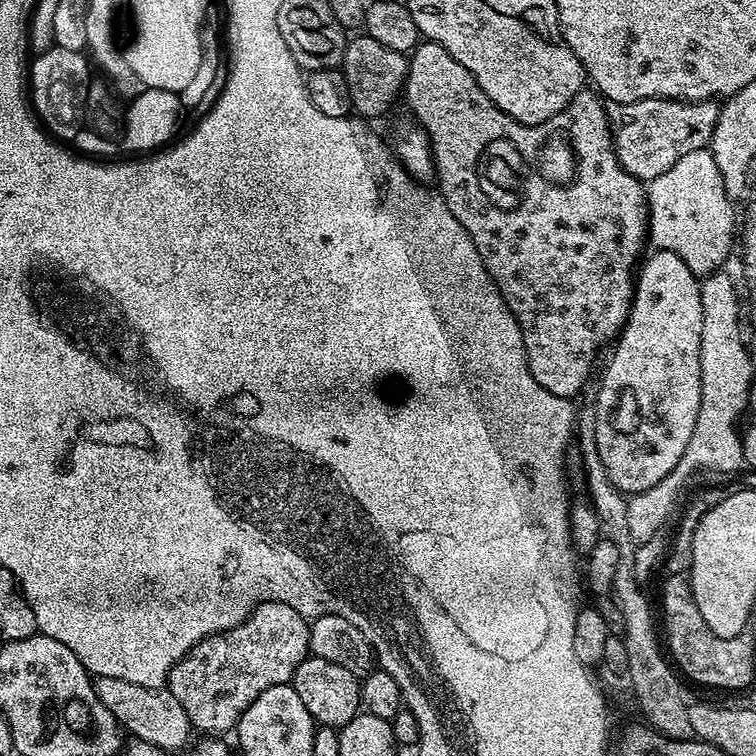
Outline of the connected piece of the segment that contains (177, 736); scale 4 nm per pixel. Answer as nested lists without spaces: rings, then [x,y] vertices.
[[[105,676],[95,677],[94,683],[98,698],[102,698],[106,710],[114,714],[114,718],[125,733],[133,732],[131,735],[135,739],[165,748],[173,753],[183,749],[193,739],[194,729],[190,718],[186,710],[182,710],[182,702],[178,702],[178,698],[174,698],[172,692],[147,688],[140,686],[138,682],[126,682],[122,678]]]

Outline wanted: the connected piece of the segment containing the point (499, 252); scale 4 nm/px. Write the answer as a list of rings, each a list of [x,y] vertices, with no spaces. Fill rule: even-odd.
[[[424,40],[412,49],[408,56],[408,78],[404,81],[403,95],[408,96],[408,106],[416,115],[415,123],[424,129],[428,136],[428,144],[432,147],[432,161],[436,163],[435,183],[440,183],[438,194],[446,202],[450,214],[462,222],[462,226],[470,234],[478,254],[488,271],[488,279],[498,286],[504,299],[504,307],[513,321],[520,328],[520,343],[526,354],[526,362],[530,374],[534,374],[534,382],[542,386],[542,390],[550,390],[550,394],[579,397],[583,386],[593,375],[592,363],[603,344],[611,345],[624,331],[628,314],[632,311],[634,295],[634,269],[641,263],[640,251],[646,246],[649,235],[649,204],[646,188],[621,166],[616,157],[616,149],[612,147],[612,131],[608,125],[608,109],[605,101],[595,91],[585,90],[569,102],[568,107],[557,116],[541,124],[520,124],[510,114],[498,110],[494,102],[478,86],[474,74],[453,58],[441,44],[432,40]]]

